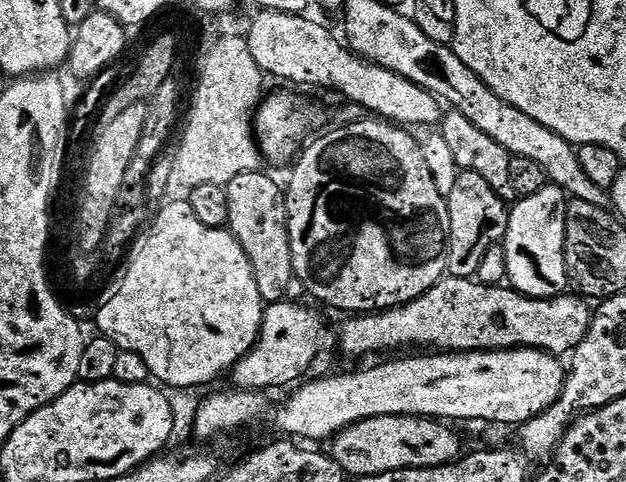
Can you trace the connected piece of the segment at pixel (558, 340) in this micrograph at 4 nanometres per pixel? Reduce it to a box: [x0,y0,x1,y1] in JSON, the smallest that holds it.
[341,277,591,358]

